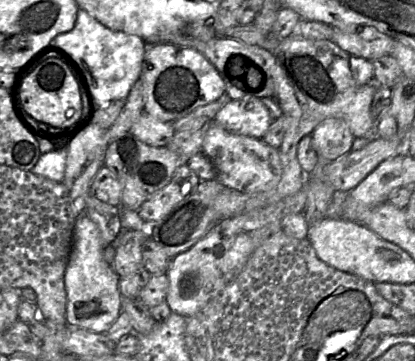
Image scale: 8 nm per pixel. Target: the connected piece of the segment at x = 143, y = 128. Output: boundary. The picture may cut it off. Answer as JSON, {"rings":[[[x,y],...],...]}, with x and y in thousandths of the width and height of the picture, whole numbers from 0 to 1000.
{"rings":[[[345,313],[318,349],[313,368],[352,402],[390,410],[405,404],[422,363],[412,341]]]}

